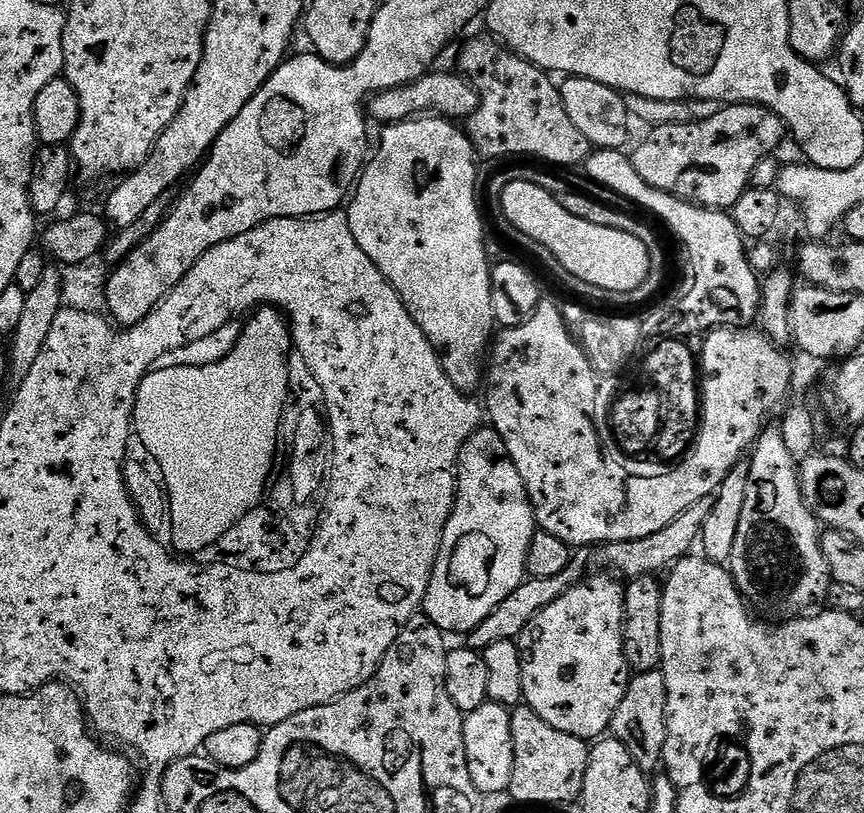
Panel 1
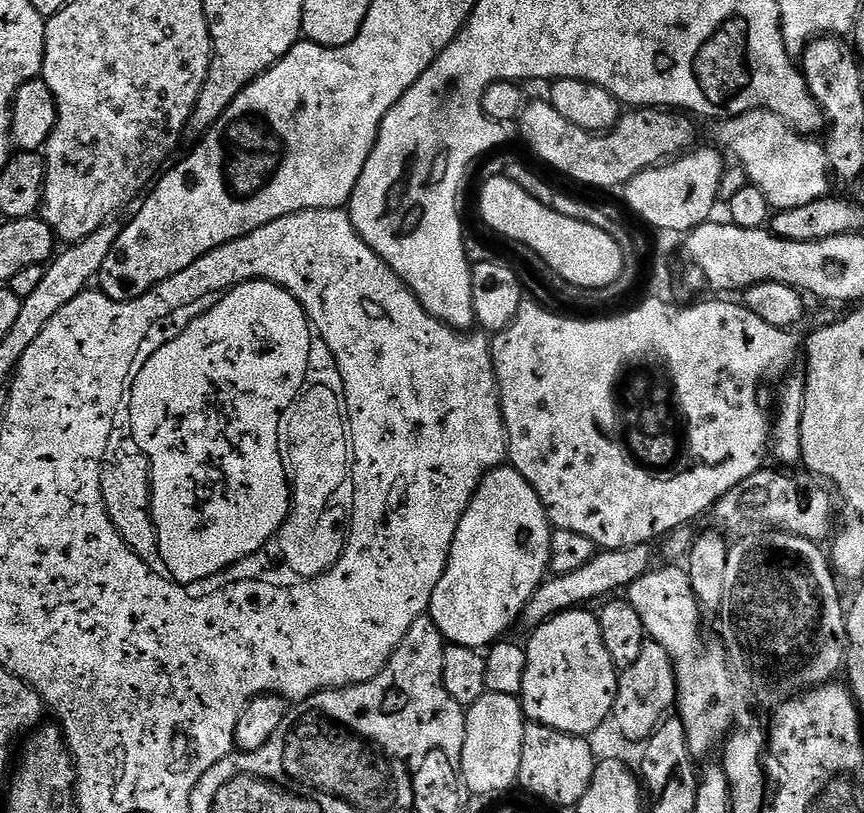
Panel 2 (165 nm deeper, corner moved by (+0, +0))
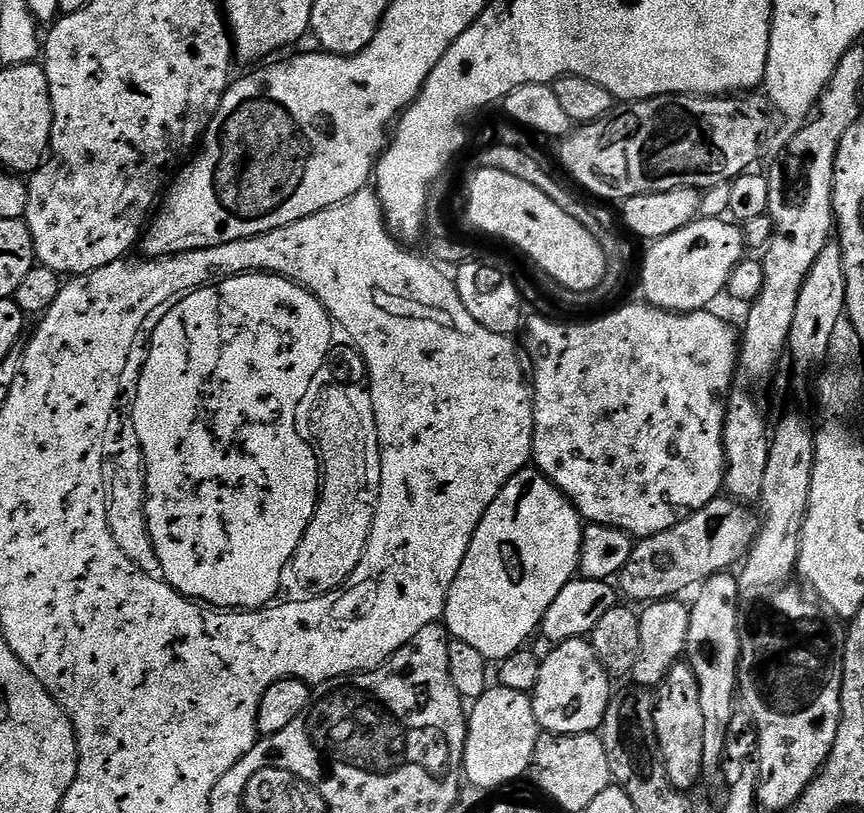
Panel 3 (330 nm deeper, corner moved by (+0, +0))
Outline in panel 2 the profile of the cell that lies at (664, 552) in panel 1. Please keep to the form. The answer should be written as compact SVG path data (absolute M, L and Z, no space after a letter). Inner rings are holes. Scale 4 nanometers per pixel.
M646 544L630 546L629 548L610 548L597 551L596 555L586 562L586 566L579 567L571 574L561 576L549 575L544 583L536 587L536 593L530 598L530 602L524 608L522 620L535 626L545 624L552 616L557 616L559 612L567 612L581 606L588 606L591 600L603 601L611 597L619 590L626 590L635 580L645 576L653 567L653 549Z

